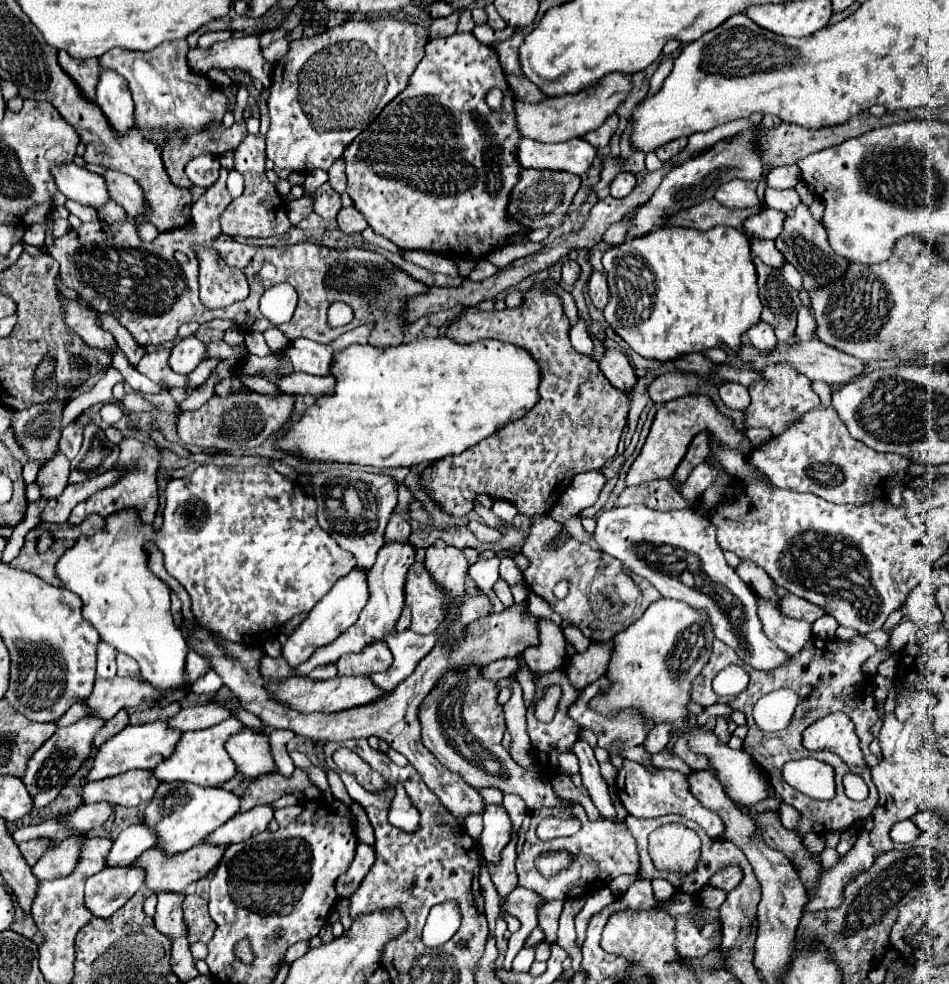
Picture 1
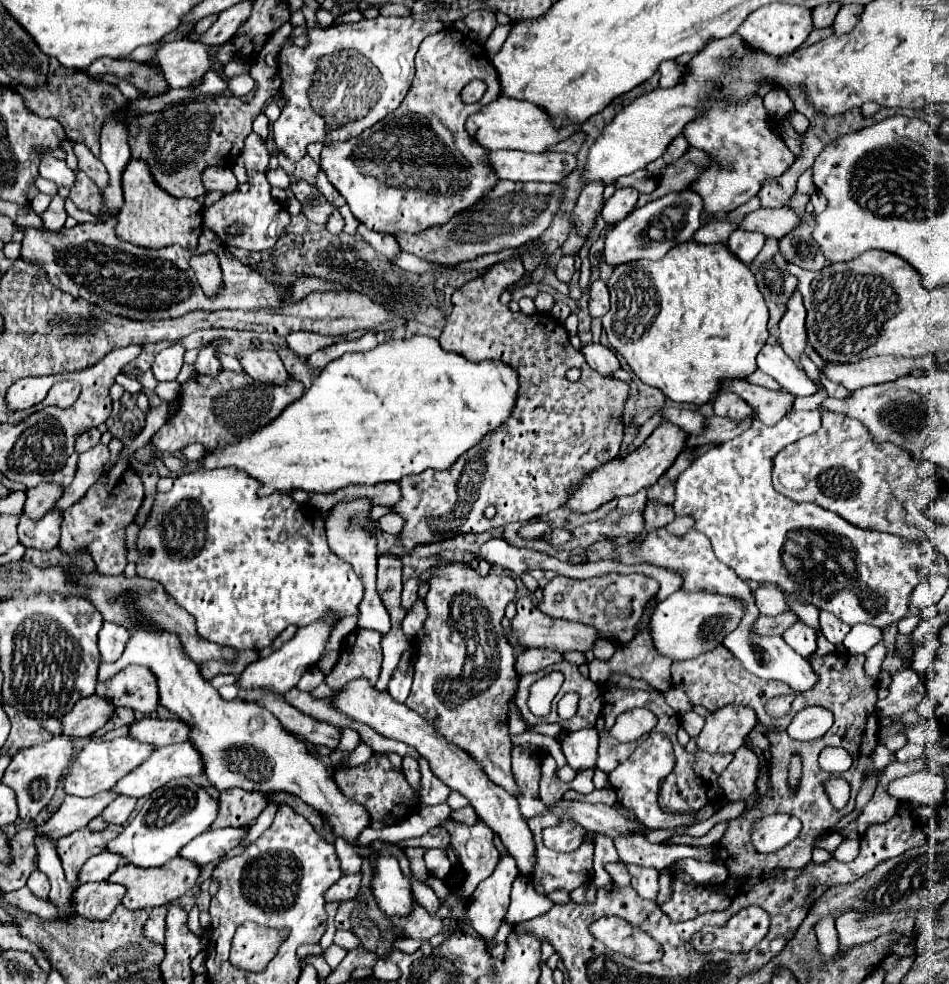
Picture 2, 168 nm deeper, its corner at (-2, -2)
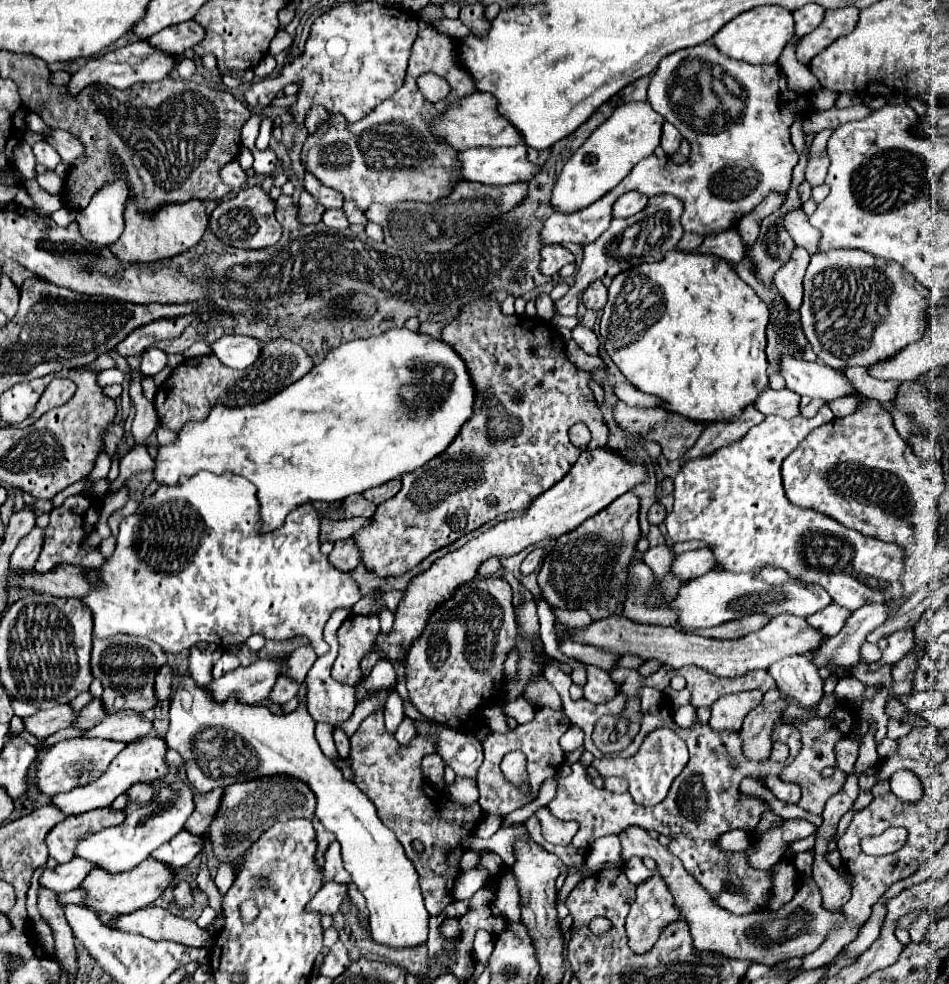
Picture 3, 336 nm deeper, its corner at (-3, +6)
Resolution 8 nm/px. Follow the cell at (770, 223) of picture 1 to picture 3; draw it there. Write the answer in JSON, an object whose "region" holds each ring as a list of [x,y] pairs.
{"region":[[[736,228],[706,236],[706,240],[698,248],[698,252],[726,258],[730,264],[738,264],[746,258],[746,246],[742,242],[742,236],[736,232]]]}

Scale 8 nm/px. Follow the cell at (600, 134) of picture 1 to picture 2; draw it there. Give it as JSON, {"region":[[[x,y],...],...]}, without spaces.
{"region":[[[575,132],[571,138],[559,142],[559,144],[553,144],[547,148],[547,152],[571,152],[575,154],[579,148],[581,148],[581,142],[585,140],[585,136],[581,132]]]}

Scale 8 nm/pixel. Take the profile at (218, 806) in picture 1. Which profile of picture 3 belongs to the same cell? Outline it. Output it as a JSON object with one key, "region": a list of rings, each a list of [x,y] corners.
{"region":[[[176,778],[174,782],[158,790],[158,794],[154,796],[154,802],[132,810],[120,826],[100,830],[84,838],[76,848],[76,856],[86,858],[94,862],[98,868],[104,868],[112,874],[132,870],[134,866],[144,862],[158,846],[166,844],[170,838],[182,832],[186,818],[190,818],[190,812],[194,812],[194,790],[186,780]]]}

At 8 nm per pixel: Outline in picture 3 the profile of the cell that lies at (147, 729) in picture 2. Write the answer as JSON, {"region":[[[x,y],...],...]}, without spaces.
{"region":[[[126,710],[126,712],[110,714],[104,722],[100,722],[98,726],[86,730],[84,736],[120,740],[120,742],[130,744],[138,738],[148,736],[150,730],[152,730],[152,722],[144,714],[136,714],[136,712]]]}

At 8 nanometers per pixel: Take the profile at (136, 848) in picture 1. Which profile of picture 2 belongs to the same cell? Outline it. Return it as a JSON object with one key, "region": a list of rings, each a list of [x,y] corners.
{"region":[[[97,854],[93,858],[89,858],[85,862],[85,866],[81,868],[77,880],[79,884],[87,884],[87,882],[101,882],[107,880],[109,874],[113,874],[113,870],[117,870],[121,862],[117,862],[117,858],[113,858],[113,854]]]}

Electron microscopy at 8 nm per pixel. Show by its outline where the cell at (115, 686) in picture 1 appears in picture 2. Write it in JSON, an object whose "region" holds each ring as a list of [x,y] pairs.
{"region":[[[95,694],[89,698],[81,698],[81,702],[71,708],[71,712],[61,716],[61,730],[69,738],[91,736],[95,734],[95,730],[105,726],[111,712],[113,704],[105,702],[105,698],[99,698]]]}

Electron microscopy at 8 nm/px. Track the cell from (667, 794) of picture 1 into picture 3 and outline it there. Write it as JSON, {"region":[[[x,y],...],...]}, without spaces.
{"region":[[[658,728],[658,730],[652,730],[638,754],[630,756],[630,758],[620,758],[620,756],[612,756],[612,758],[594,758],[592,766],[600,772],[600,776],[608,778],[608,776],[618,776],[618,778],[624,778],[628,780],[628,792],[630,796],[634,798],[636,804],[642,804],[642,806],[654,806],[658,802],[662,802],[668,794],[668,788],[672,784],[672,780],[680,774],[680,770],[686,766],[688,762],[688,750],[686,750],[686,744],[674,734],[674,730],[670,728]]]}

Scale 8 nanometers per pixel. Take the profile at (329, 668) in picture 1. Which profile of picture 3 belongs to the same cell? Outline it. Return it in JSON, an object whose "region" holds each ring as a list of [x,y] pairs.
{"region":[[[282,676],[282,678],[278,678],[278,682],[276,682],[268,700],[276,702],[276,704],[286,704],[288,700],[296,698],[300,686],[302,686],[302,682],[294,680],[294,678],[288,678],[288,676]]]}

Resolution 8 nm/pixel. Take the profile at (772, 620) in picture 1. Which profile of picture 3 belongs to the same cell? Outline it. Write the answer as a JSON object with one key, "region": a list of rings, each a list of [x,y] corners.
{"region":[[[830,604],[824,610],[810,614],[810,618],[806,618],[806,622],[810,626],[814,626],[824,638],[832,638],[844,626],[848,616],[850,616],[850,610],[844,610],[838,604]]]}

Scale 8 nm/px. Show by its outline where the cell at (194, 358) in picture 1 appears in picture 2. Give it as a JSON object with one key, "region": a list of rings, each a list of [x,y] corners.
{"region":[[[173,344],[161,350],[151,364],[153,376],[157,380],[175,380],[183,366],[183,354],[185,354],[185,348],[181,344]]]}

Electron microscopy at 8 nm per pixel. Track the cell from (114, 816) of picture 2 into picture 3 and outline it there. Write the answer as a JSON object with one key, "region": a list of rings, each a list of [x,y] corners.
{"region":[[[134,784],[134,786],[130,786],[130,790],[126,790],[126,794],[128,794],[128,802],[144,804],[144,802],[152,800],[154,790],[150,784]]]}

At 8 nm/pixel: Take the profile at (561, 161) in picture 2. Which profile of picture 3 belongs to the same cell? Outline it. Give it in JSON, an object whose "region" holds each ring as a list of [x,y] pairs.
{"region":[[[524,144],[512,148],[470,148],[460,152],[462,178],[482,184],[512,184],[528,182],[538,174],[534,164],[528,162]]]}

